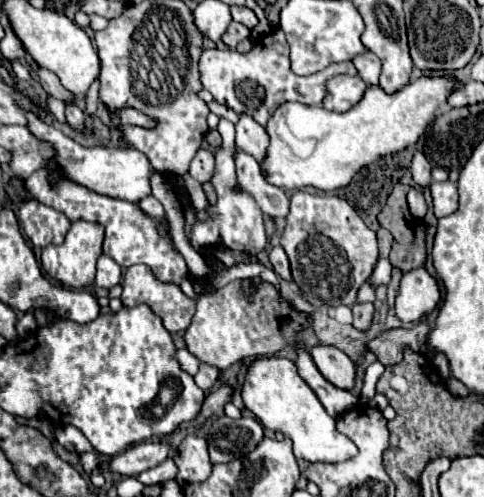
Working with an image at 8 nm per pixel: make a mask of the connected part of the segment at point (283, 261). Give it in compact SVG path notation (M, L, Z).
M273 247L271 253L269 253L269 261L273 265L273 271L285 279L285 281L291 281L291 269L289 269L289 259L283 251L283 247Z

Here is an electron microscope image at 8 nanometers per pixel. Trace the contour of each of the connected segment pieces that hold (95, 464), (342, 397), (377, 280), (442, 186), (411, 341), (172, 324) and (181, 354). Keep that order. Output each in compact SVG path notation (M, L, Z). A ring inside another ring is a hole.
M91 451L91 453L83 453L79 461L81 461L83 471L85 471L87 475L91 475L93 469L103 469L103 463L99 461L99 455L97 455L95 451Z
M297 347L299 357L295 361L299 375L305 379L305 383L315 391L315 395L319 397L321 405L325 407L325 411L331 417L341 417L343 413L347 413L349 409L353 409L353 405L357 405L357 397L351 391L345 389L337 389L333 383L329 383L319 369L315 367L309 351L305 351L305 347Z
M379 259L377 267L373 269L373 275L371 275L371 287L377 289L379 285L387 285L391 279L391 271L393 271L393 267L391 267L389 259Z
M445 181L445 183L431 183L431 197L433 197L433 209L435 209L435 217L445 217L451 215L453 211L457 211L457 185L453 181Z
M421 321L411 329L389 329L381 333L369 343L369 349L375 353L379 363L395 365L403 357L403 347L409 347L415 353L425 353L427 335L429 335L429 325Z
M131 265L125 269L123 275L123 295L121 301L127 307L135 307L139 303L145 303L153 309L153 313L157 313L165 325L165 329L169 333L177 333L177 331L185 331L189 327L189 321L193 319L193 313L197 309L197 301L193 297L187 297L179 285L173 283L165 283L165 281L157 281L157 277L153 277L153 271L147 265Z
M179 349L179 351L177 351L177 359L179 359L181 367L183 367L187 373L191 373L191 375L197 373L199 361L197 361L197 357L193 357L193 353L189 353L187 349Z

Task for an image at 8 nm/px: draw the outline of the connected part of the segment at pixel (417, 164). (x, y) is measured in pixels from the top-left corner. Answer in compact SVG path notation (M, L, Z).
M415 151L413 159L411 159L411 173L419 187L427 187L431 183L431 165L421 151Z

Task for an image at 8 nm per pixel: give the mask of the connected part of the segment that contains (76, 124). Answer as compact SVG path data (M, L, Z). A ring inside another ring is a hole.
M75 103L67 105L67 107L65 107L65 115L67 115L67 123L69 123L75 131L85 133L85 113L83 113L83 109L81 109L79 105L75 105Z

